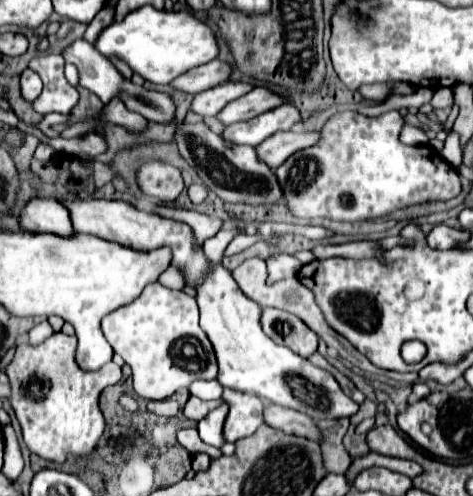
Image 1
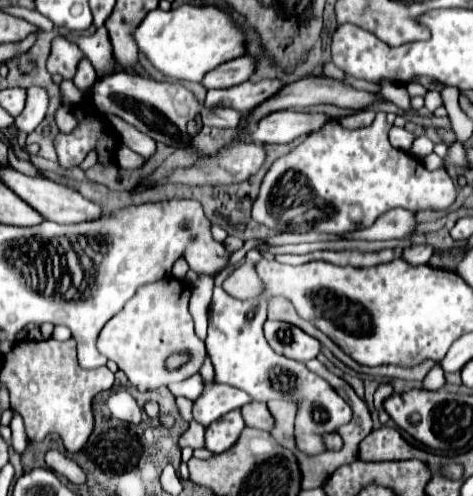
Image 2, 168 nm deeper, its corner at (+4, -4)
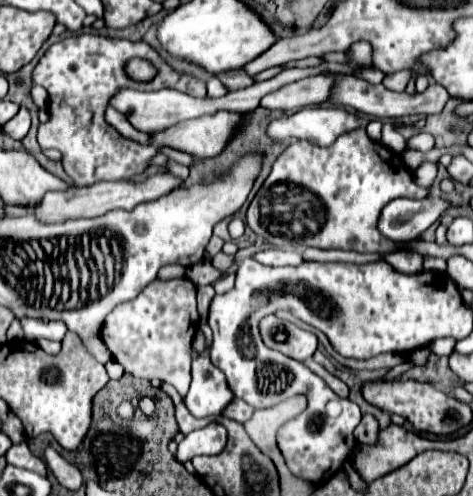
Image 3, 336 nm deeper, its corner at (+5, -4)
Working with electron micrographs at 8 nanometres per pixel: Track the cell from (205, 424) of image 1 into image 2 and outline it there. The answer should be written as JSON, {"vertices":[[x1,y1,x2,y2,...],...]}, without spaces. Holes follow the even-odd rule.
{"vertices":[[211,383,211,385,205,385,203,395,195,401,193,417,203,427,209,427,213,421,223,417,225,413,239,409,251,401,253,401,251,395,247,395,245,391,239,391,231,385]]}

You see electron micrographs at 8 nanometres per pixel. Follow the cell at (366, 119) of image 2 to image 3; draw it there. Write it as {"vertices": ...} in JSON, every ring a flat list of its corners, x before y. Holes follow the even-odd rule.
{"vertices":[[306,107,292,117,272,121,268,135,274,139,296,137,312,141,320,147,328,147,342,133,366,127,370,119,366,115,354,115,344,107]]}

